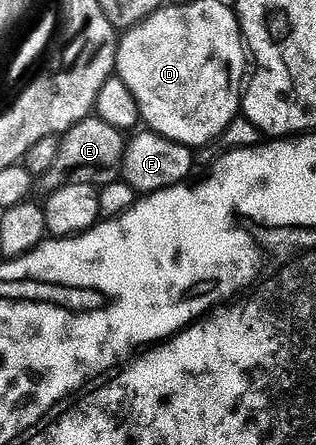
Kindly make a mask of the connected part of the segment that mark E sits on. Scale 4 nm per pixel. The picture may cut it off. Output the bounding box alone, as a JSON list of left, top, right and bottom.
[50,115,126,189]

